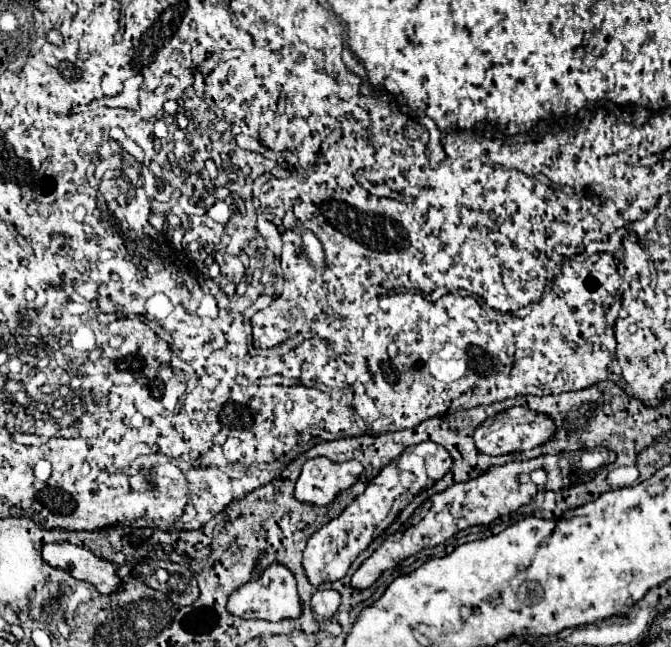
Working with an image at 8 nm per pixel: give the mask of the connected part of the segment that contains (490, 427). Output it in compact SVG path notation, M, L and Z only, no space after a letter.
M517 406L517 408L505 410L489 420L485 420L485 425L475 430L474 437L476 437L476 448L480 453L499 456L499 454L513 454L519 450L531 450L531 448L547 442L551 438L553 430L555 430L555 424L545 414L537 414L523 406Z

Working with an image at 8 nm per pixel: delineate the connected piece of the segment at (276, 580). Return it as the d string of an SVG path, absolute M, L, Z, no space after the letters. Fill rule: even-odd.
M271 564L269 568L261 570L259 576L245 582L241 588L237 588L227 602L227 610L233 616L245 618L245 620L267 620L267 622L279 622L285 618L299 618L301 616L301 598L297 594L297 582L289 568L283 564Z

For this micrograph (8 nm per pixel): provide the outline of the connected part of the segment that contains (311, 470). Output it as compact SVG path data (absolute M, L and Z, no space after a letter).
M327 458L307 460L295 484L295 498L317 506L327 506L341 490L353 486L361 472L363 466L357 460L347 460L341 464L333 464Z

